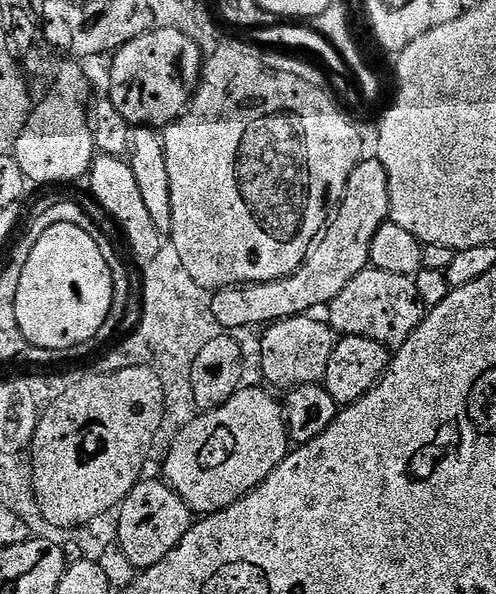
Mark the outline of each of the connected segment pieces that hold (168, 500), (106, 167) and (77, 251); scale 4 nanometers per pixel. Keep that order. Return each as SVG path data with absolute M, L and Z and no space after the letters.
M144 484L144 487L138 488L133 486L127 498L118 505L118 513L120 517L116 520L116 536L119 546L123 554L130 558L138 570L145 568L153 568L158 562L162 562L162 558L166 558L166 554L170 554L170 550L174 550L182 542L182 538L192 529L194 523L194 514L186 506L186 502L182 502L182 498L178 493L169 491L167 487L162 488L158 484Z
M97 155L88 175L89 182L93 196L118 222L133 254L140 259L139 261L145 264L158 256L164 243L164 236L151 220L146 202L143 201L142 190L139 189L138 182L135 181L131 163L121 157Z
M55 224L38 238L30 259L22 270L22 282L18 282L18 326L25 341L36 348L45 348L48 352L64 352L67 348L76 348L79 344L88 344L96 335L104 332L106 318L112 315L114 286L112 265L106 262L98 242L90 238L87 227L79 224Z

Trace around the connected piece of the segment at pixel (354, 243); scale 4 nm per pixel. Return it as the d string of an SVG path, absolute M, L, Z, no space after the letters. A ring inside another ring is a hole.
M375 158L361 159L354 166L346 182L344 196L334 215L308 252L308 257L294 274L265 284L246 284L220 289L223 293L216 300L216 314L227 330L252 328L255 324L267 326L286 318L311 313L312 308L323 309L331 300L342 294L343 288L370 264L370 246L374 234L389 223L390 178L386 178L386 166ZM296 302L296 310L292 310Z

